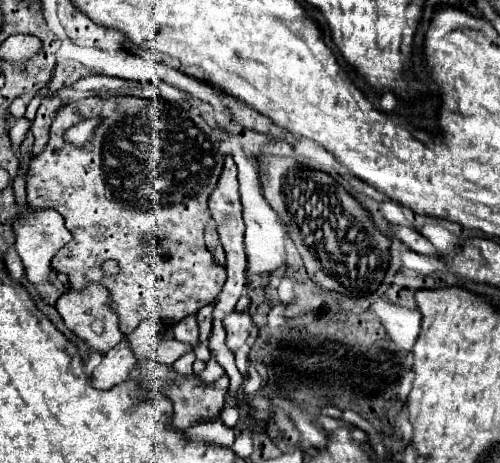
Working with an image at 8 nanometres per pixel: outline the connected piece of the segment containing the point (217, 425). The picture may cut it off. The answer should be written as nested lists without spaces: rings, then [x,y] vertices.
[[[210,420],[196,424],[186,430],[186,436],[190,440],[208,440],[210,444],[226,444],[232,446],[234,442],[234,428],[226,426],[222,420]]]

